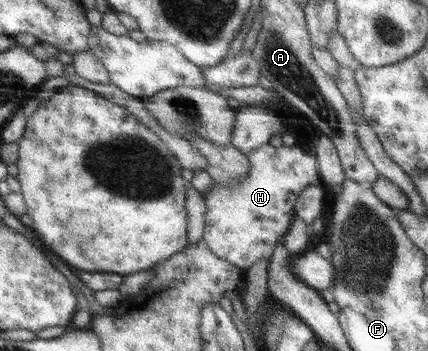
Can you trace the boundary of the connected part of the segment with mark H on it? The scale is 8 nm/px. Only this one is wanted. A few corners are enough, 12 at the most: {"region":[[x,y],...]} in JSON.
{"region":[[268,143],[203,193],[202,239],[242,269],[271,257],[317,158]]}

